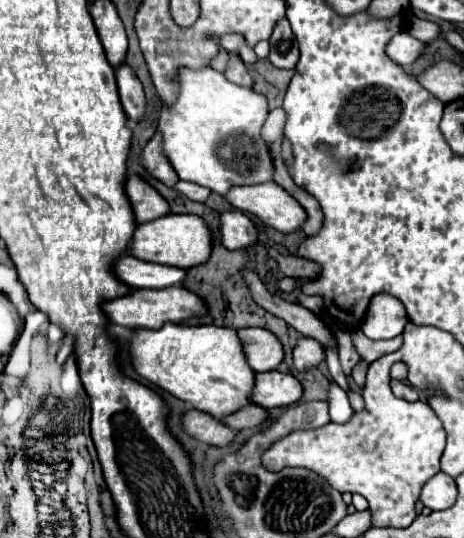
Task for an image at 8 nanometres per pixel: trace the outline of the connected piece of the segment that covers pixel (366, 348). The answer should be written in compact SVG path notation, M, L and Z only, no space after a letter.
M355 329L351 331L351 339L353 339L353 345L357 349L357 353L361 355L363 361L367 363L373 363L375 359L379 359L381 355L387 355L387 353L393 353L395 349L399 349L399 345L403 343L403 337L395 337L395 339L387 339L387 341L371 341L367 339L361 329Z

